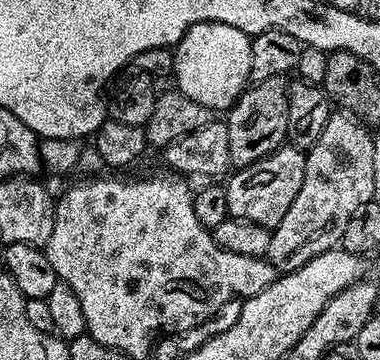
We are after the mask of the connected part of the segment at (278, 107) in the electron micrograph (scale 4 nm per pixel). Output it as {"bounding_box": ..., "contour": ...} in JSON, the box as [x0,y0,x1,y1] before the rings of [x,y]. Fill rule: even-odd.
{"bounding_box":[224,76,291,169],"contour":[[[284,76],[259,80],[242,91],[235,104],[229,105],[224,123],[228,126],[228,158],[231,169],[252,166],[252,162],[260,162],[260,158],[272,154],[287,143],[290,86],[291,81]]]}

